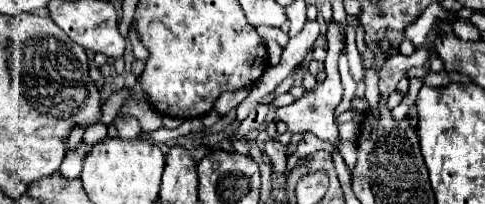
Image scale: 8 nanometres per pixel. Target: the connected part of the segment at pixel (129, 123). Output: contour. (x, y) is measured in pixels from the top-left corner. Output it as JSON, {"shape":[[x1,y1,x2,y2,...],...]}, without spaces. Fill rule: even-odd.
{"shape":[[119,116,115,118,113,126,119,130,121,138,137,138,141,134,141,126,133,116]]}

